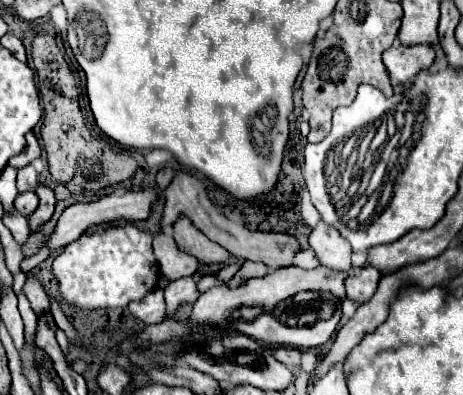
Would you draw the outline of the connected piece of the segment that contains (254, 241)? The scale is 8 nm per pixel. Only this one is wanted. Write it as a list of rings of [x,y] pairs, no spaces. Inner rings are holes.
[[[178,173],[172,181],[172,185],[164,191],[166,197],[166,205],[162,211],[162,223],[160,223],[160,231],[168,233],[170,225],[184,213],[192,219],[192,223],[212,241],[216,241],[218,245],[222,245],[224,249],[228,249],[234,257],[238,259],[248,259],[248,261],[260,261],[264,265],[268,265],[270,269],[276,267],[288,267],[292,265],[292,257],[294,253],[300,249],[298,241],[292,235],[286,233],[262,233],[262,231],[250,231],[246,229],[242,223],[234,223],[226,217],[222,217],[222,213],[210,203],[210,199],[206,197],[206,189],[202,185],[202,181],[194,179],[188,173]]]

